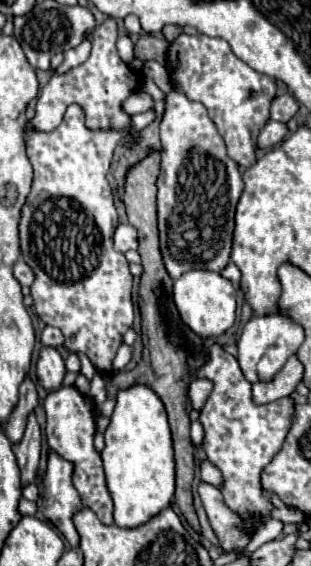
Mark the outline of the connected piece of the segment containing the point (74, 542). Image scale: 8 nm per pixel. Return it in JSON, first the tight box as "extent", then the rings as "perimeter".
{"extent":[44,452,82,550],"perimeter":[[[50,452],[48,454],[48,470],[44,476],[44,516],[58,528],[58,532],[66,538],[70,548],[76,550],[80,546],[80,536],[72,524],[72,518],[82,508],[82,504],[80,504],[78,492],[72,488],[70,476],[72,476],[72,464],[66,462],[64,458],[56,456],[54,452]]]}

